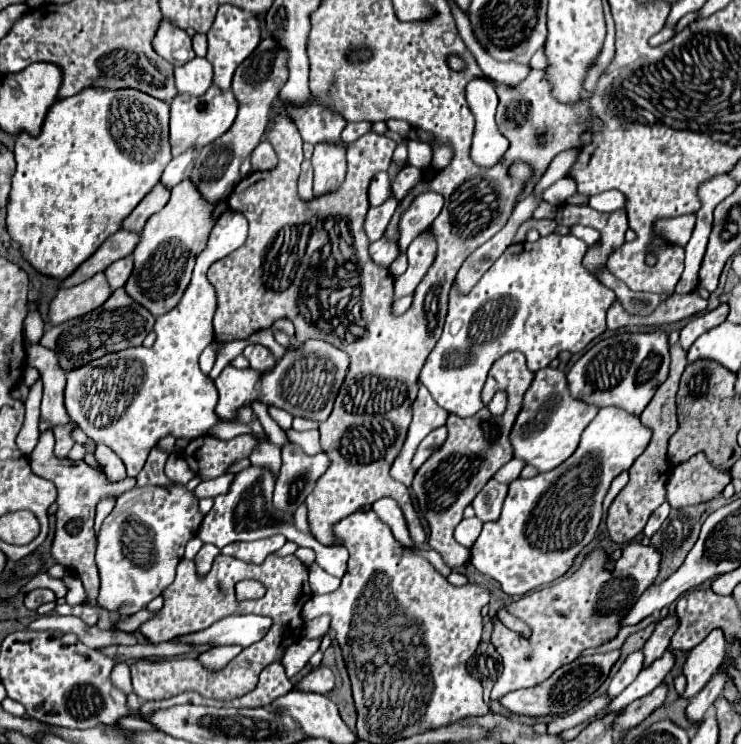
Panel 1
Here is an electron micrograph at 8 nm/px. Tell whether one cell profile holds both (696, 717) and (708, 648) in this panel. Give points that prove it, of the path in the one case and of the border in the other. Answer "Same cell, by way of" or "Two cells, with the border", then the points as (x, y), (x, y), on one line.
Two cells, with the border (690, 698), (698, 695), (699, 691), (707, 685), (711, 677), (719, 670)

